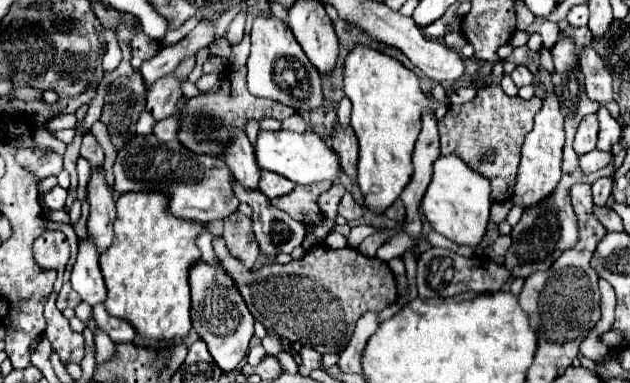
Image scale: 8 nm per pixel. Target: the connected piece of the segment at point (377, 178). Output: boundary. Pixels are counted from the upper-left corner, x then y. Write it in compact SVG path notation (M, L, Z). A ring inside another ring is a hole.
M356 44L346 56L346 62L344 62L344 94L352 102L352 122L350 124L356 132L358 142L360 142L358 186L364 192L366 206L376 210L376 212L384 212L384 208L390 206L400 196L404 186L410 182L410 172L412 172L410 156L412 156L414 142L416 142L418 132L420 132L422 112L448 106L449 98L446 96L441 101L428 98L420 90L420 78L412 70L408 70L396 58L370 48L368 44Z

